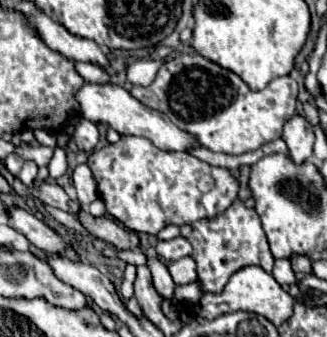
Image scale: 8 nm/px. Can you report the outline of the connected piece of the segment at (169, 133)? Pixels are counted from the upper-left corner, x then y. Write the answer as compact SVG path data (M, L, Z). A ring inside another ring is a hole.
M85 83L77 91L75 99L79 103L81 117L85 117L85 119L89 119L93 123L109 125L119 135L141 135L141 137L147 137L157 147L161 147L163 151L187 151L193 145L197 145L197 141L189 133L185 133L177 125L173 125L171 119L165 113L143 105L141 101L131 97L123 87L119 87L115 83Z

